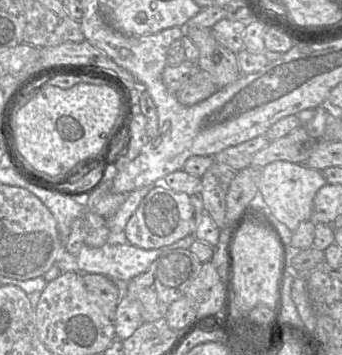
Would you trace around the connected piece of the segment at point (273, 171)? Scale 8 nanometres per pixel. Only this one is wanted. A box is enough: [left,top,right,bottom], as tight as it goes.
[257,161,326,233]

